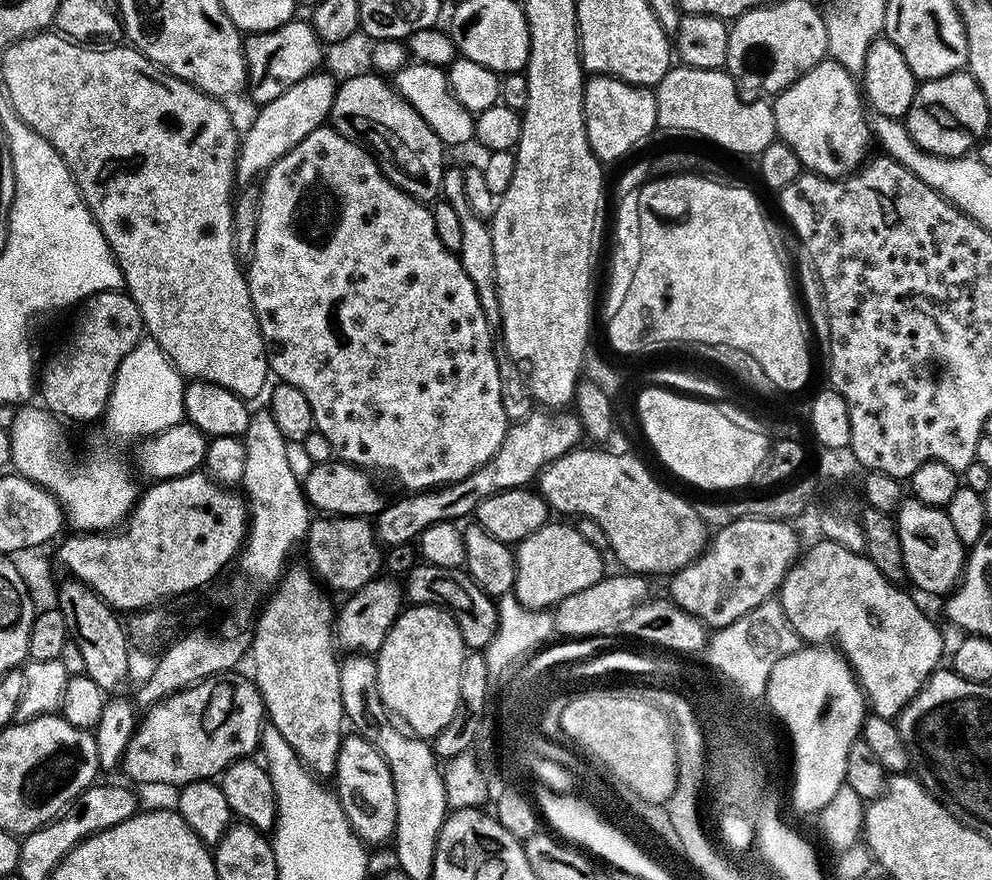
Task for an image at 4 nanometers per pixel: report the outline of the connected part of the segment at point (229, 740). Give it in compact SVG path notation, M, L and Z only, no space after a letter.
M235 670L208 677L147 709L137 723L134 738L124 754L122 772L140 784L161 784L164 788L181 790L192 783L215 781L232 764L255 757L264 739L266 727L264 699L255 679L248 677L247 680L239 674Z

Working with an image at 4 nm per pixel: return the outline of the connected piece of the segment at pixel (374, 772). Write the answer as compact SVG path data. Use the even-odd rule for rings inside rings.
M363 734L345 735L334 783L346 818L365 845L384 844L387 840L389 843L395 837L398 826L398 798L394 790L394 778L382 754Z

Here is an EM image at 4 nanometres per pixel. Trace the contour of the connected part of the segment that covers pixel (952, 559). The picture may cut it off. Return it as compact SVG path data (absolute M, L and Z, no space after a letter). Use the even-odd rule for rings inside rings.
M908 498L900 505L895 522L897 532L901 536L908 580L911 583L921 583L922 591L933 592L936 596L943 597L951 593L961 583L964 575L966 546L958 538L958 534L954 534L954 526L950 523L947 511L926 506L918 499Z

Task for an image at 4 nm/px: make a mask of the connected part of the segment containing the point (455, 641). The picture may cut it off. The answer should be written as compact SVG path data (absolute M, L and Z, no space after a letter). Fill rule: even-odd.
M412 606L401 611L382 650L375 657L379 694L384 707L397 719L402 718L411 733L421 739L435 739L450 726L461 706L462 666L465 657L462 630L457 626L452 612L440 606Z

